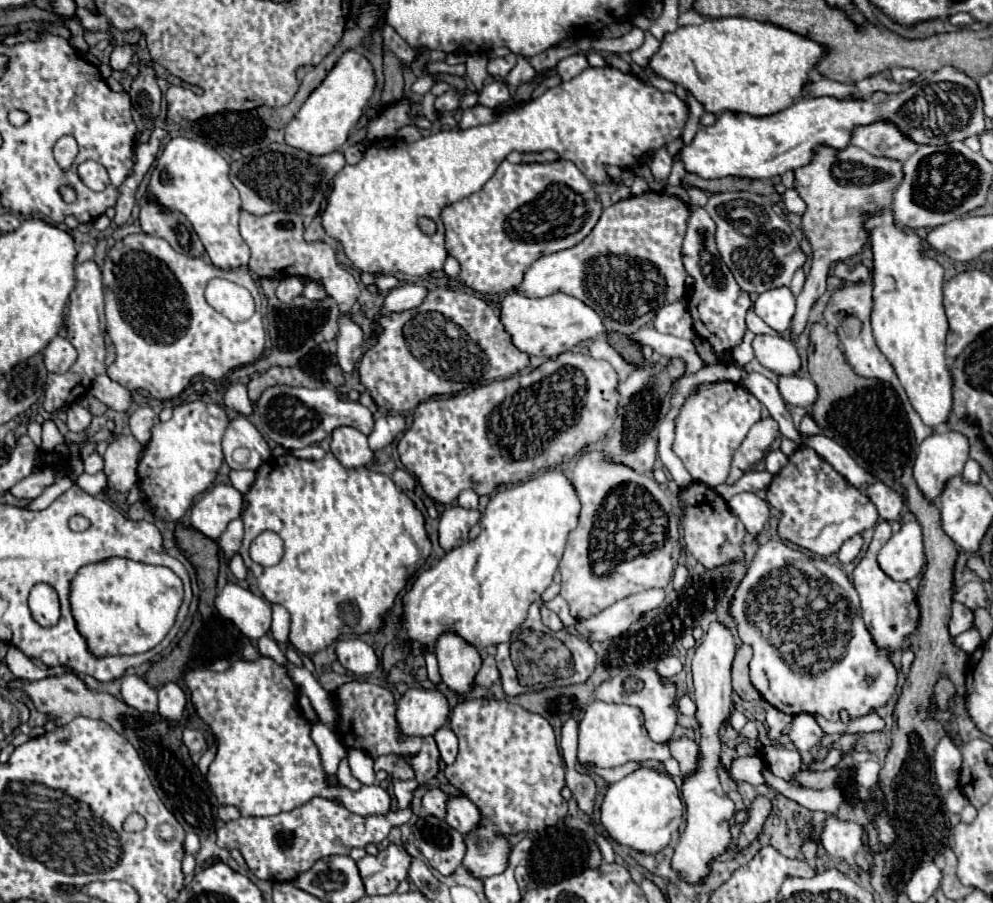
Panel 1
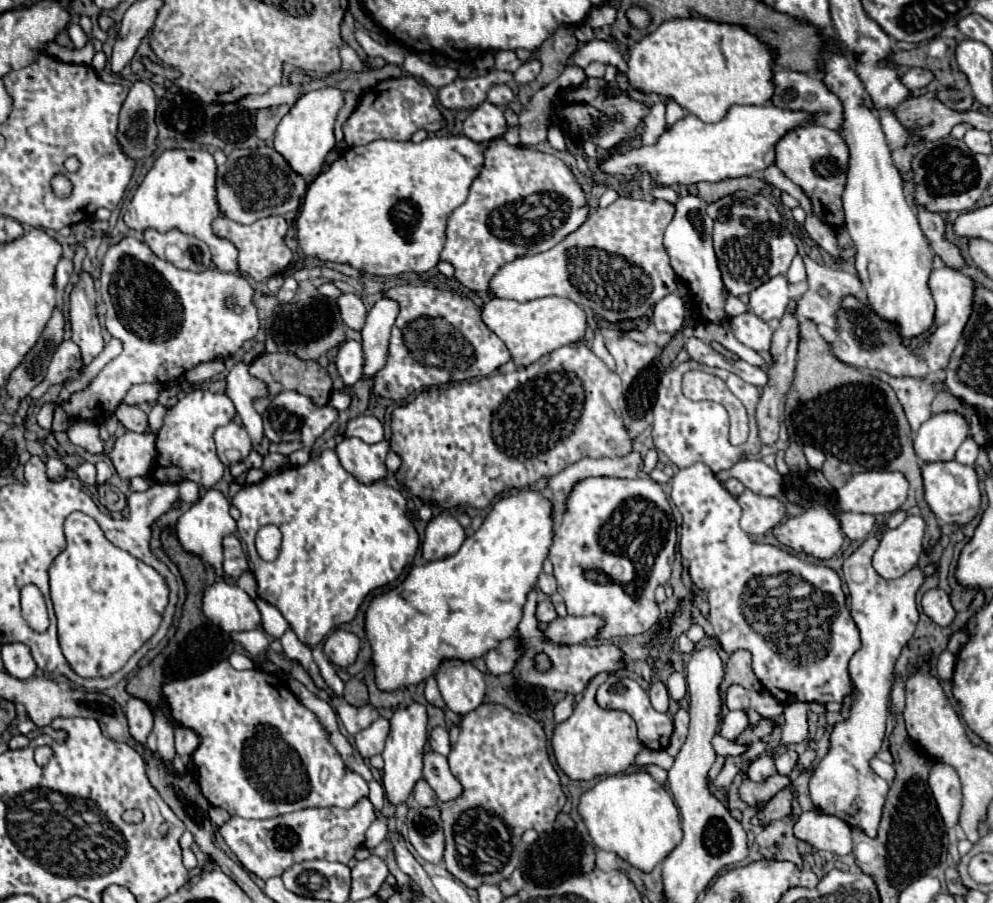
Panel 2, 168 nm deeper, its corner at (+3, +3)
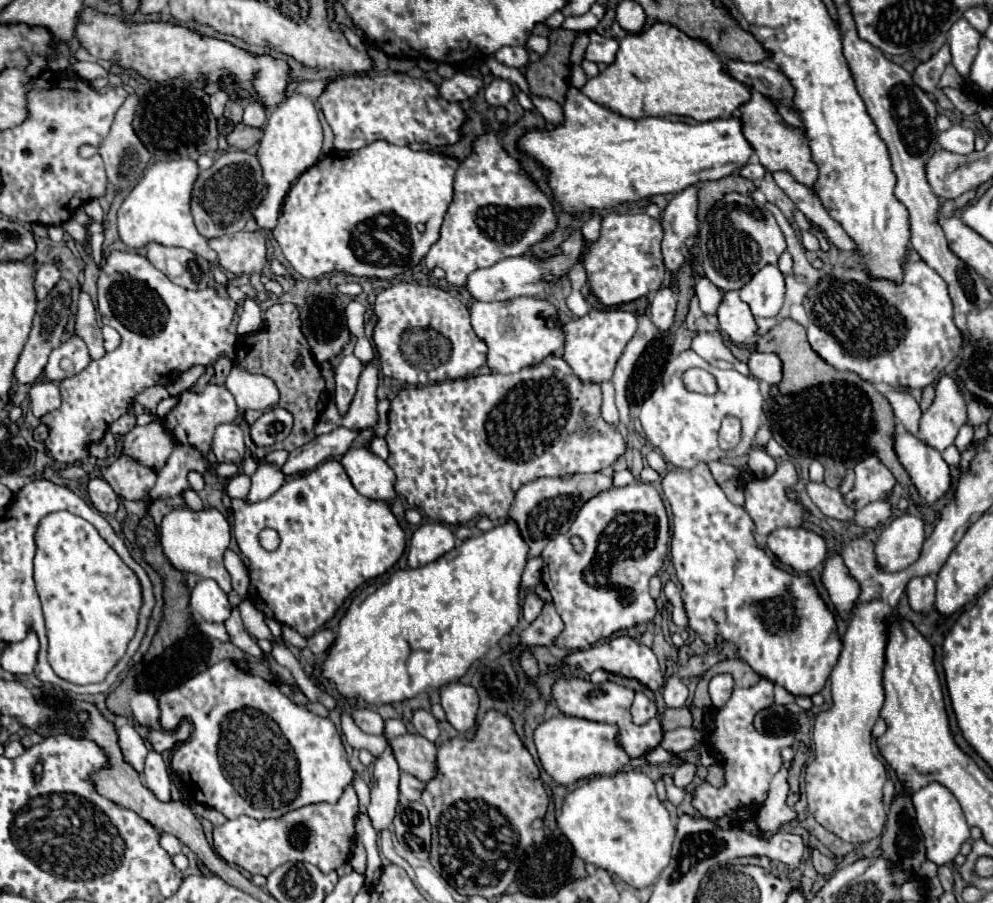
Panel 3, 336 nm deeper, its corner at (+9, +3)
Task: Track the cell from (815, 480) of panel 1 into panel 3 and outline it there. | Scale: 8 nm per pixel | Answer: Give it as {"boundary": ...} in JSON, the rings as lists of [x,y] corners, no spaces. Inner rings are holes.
{"boundary":[[[802,526],[776,528],[768,534],[768,548],[796,572],[814,570],[826,560],[824,538]]]}

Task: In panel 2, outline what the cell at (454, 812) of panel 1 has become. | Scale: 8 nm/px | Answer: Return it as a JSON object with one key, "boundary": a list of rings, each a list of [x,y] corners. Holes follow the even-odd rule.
{"boundary":[[[424,752],[422,756],[422,774],[424,780],[432,786],[432,790],[436,792],[440,802],[448,802],[454,800],[462,794],[462,786],[460,782],[452,776],[450,768],[448,768],[448,760],[438,754],[438,752]]]}

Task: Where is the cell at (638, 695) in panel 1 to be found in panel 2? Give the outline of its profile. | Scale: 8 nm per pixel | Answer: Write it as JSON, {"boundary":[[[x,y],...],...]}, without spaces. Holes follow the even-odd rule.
{"boundary":[[[610,676],[596,692],[596,702],[600,708],[608,708],[608,710],[622,710],[626,714],[630,714],[638,726],[638,738],[640,742],[650,748],[650,750],[666,750],[670,744],[670,736],[672,736],[672,718],[668,714],[660,714],[652,708],[648,694],[638,686],[638,682],[630,680],[630,678],[616,678]]]}

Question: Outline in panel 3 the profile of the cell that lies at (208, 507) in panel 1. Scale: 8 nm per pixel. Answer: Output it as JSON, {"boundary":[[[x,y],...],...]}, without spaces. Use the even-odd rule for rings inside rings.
{"boundary":[[[176,508],[170,514],[164,516],[162,526],[160,526],[160,544],[168,560],[172,562],[174,568],[182,572],[192,572],[198,574],[200,578],[212,578],[220,584],[220,588],[230,594],[232,584],[230,576],[224,568],[222,556],[224,550],[230,544],[230,524],[222,512],[216,508],[204,508],[204,510],[192,510],[192,508]]]}

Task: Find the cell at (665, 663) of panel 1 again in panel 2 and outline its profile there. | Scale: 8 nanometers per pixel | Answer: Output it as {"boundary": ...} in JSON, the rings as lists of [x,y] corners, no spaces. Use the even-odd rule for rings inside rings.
{"boundary":[[[662,682],[652,684],[652,688],[650,688],[650,702],[652,702],[652,708],[658,710],[658,712],[668,712],[668,700],[670,700],[670,696],[668,696],[666,686],[664,686]]]}

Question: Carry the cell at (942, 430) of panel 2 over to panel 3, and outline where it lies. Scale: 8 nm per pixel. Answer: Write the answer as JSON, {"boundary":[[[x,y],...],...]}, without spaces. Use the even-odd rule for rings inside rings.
{"boundary":[[[950,376],[940,378],[932,406],[922,414],[918,438],[930,448],[944,452],[966,424],[966,402]]]}

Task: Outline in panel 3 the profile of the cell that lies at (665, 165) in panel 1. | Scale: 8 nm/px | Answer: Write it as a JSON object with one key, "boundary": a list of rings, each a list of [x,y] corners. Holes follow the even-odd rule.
{"boundary":[[[590,30],[590,44],[586,48],[586,60],[590,62],[596,62],[596,64],[612,64],[614,58],[616,58],[616,52],[618,52],[618,42],[612,40],[612,38],[604,38],[600,36],[596,30]]]}

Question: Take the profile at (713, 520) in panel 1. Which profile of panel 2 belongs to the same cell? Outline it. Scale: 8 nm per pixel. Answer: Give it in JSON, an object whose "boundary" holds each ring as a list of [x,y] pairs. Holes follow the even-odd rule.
{"boundary":[[[694,464],[694,466],[688,466],[684,470],[678,470],[672,478],[672,494],[670,494],[672,502],[676,504],[676,508],[680,510],[682,514],[682,532],[680,532],[680,554],[682,558],[688,560],[688,574],[694,582],[696,588],[704,590],[706,596],[708,596],[708,604],[710,604],[710,624],[720,640],[720,646],[728,652],[728,654],[734,654],[736,650],[748,650],[752,654],[752,668],[754,668],[754,674],[756,678],[762,682],[762,686],[782,702],[782,692],[788,692],[790,698],[784,700],[784,704],[790,704],[790,702],[842,702],[844,696],[850,696],[852,694],[852,688],[850,688],[850,676],[848,676],[848,660],[852,658],[852,654],[860,648],[860,634],[858,634],[858,628],[848,612],[848,606],[846,606],[846,598],[844,598],[844,592],[842,592],[842,584],[840,584],[840,576],[828,568],[828,566],[820,566],[820,564],[814,564],[810,560],[804,560],[804,558],[798,558],[794,554],[788,554],[784,550],[780,550],[778,546],[770,546],[770,544],[756,544],[748,538],[748,534],[740,528],[740,516],[742,516],[742,508],[738,504],[738,500],[726,492],[726,488],[718,482],[718,478],[714,476],[714,472],[706,466],[706,464]]]}

